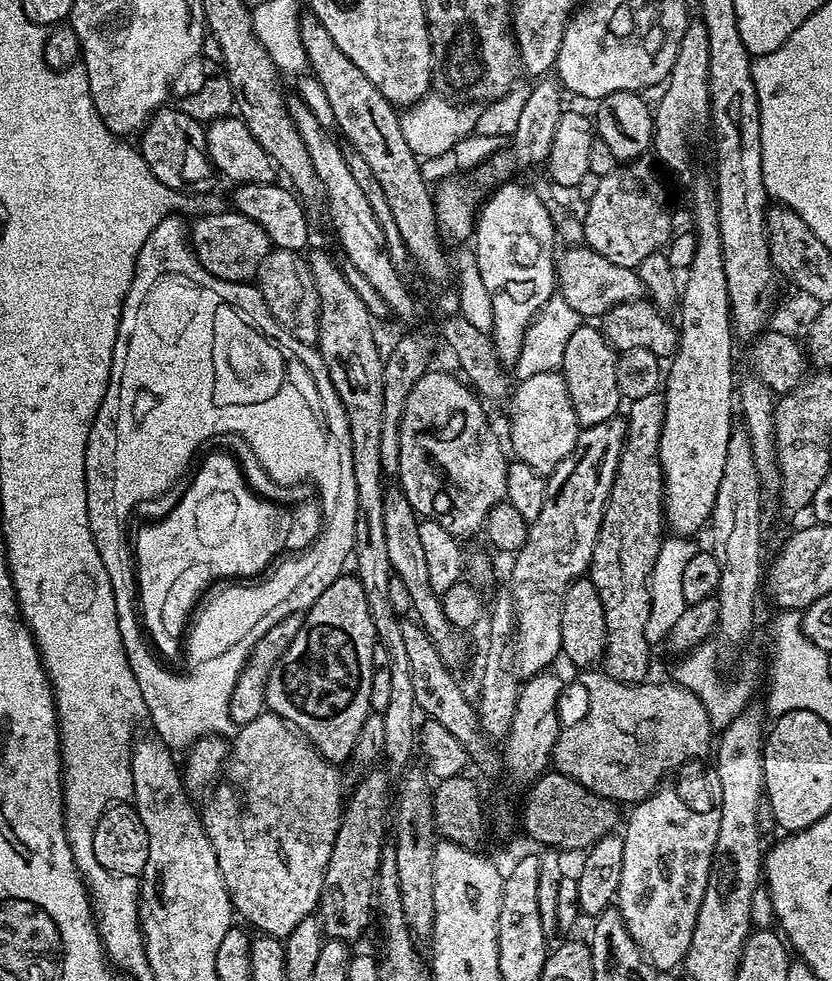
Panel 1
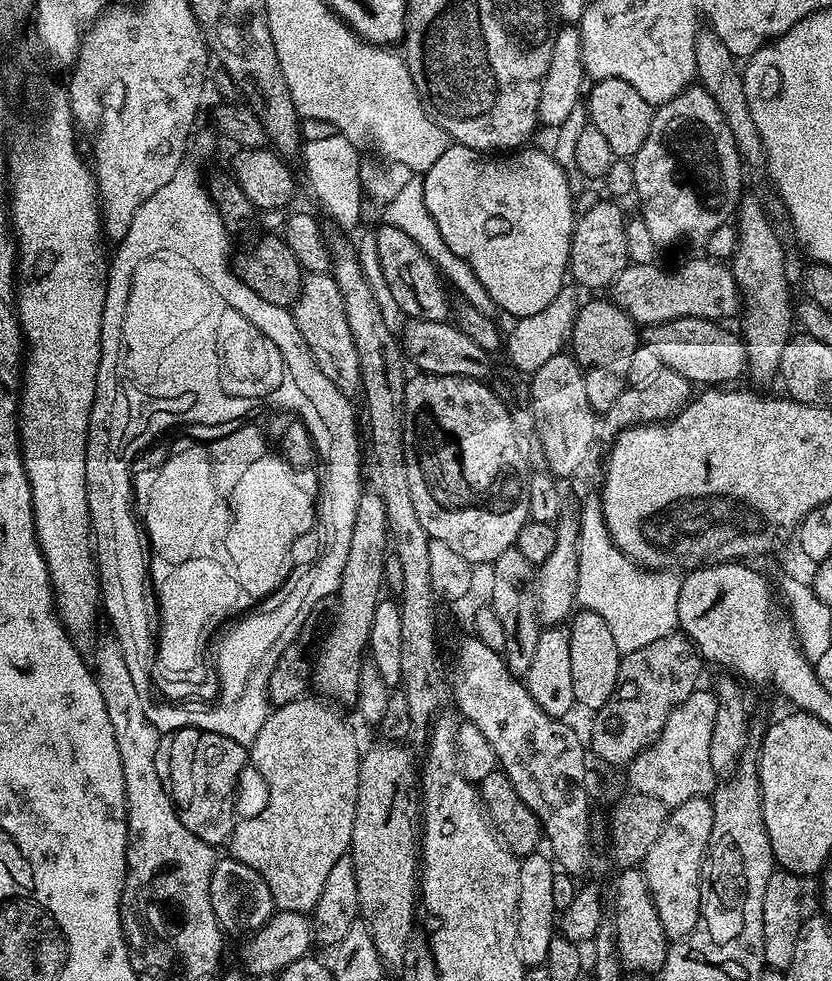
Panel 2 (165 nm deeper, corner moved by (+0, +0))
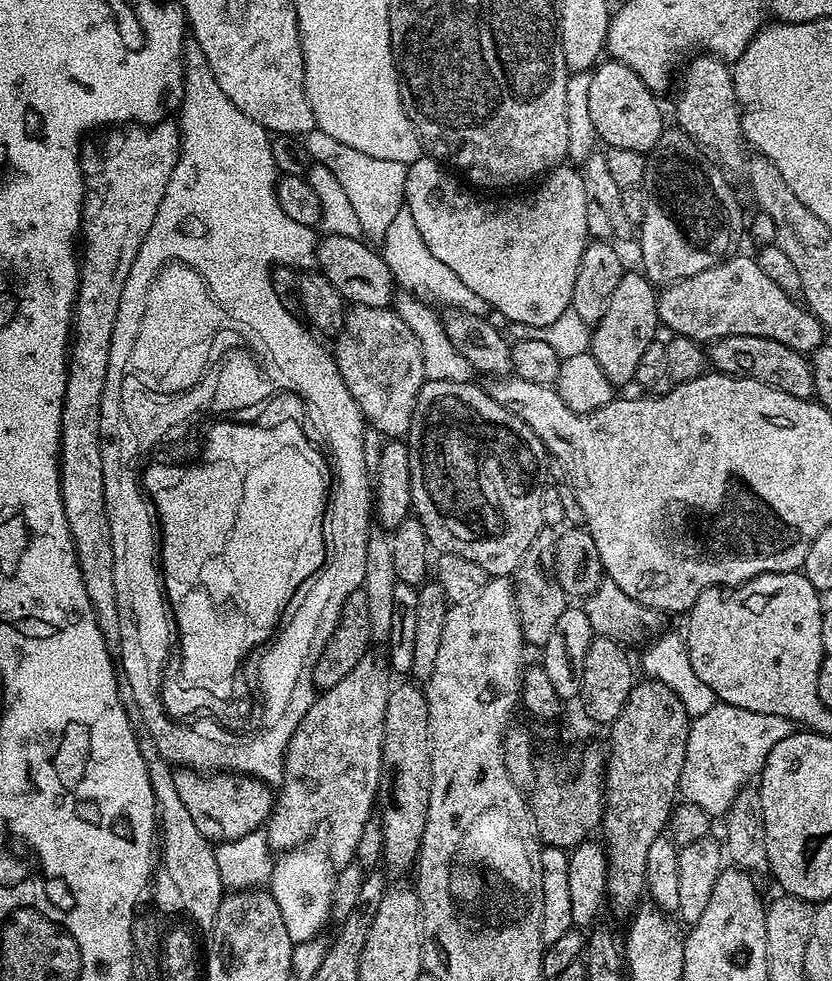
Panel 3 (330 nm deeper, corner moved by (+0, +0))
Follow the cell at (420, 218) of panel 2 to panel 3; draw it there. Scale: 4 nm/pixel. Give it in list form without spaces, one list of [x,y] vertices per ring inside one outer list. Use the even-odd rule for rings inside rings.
[[[407,206],[400,208],[398,214],[390,221],[384,239],[379,241],[378,251],[386,266],[390,266],[393,280],[403,291],[413,292],[418,299],[436,306],[444,304],[445,309],[460,309],[462,312],[483,317],[489,315],[488,303],[478,298],[478,294],[474,294],[474,290],[470,290],[470,286],[466,286],[466,282],[462,282],[462,278],[458,278],[458,274],[454,274],[450,266],[438,262],[438,258],[430,254],[430,246],[422,242],[422,234],[418,234],[414,214],[410,214]]]

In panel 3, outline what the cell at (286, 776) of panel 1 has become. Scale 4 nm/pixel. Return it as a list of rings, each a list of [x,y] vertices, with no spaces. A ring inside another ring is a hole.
[[[387,655],[363,656],[338,682],[338,686],[323,689],[294,730],[288,749],[285,750],[284,778],[274,796],[272,814],[266,821],[268,847],[272,850],[297,848],[313,839],[316,827],[328,820],[328,840],[332,865],[336,870],[353,863],[358,850],[358,838],[362,838],[362,826],[373,819],[382,788],[382,734],[386,722],[386,702],[390,691]]]

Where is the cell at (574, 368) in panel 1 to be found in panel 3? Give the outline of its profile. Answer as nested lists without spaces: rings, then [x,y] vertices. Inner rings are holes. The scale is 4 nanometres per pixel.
[[[625,271],[618,282],[614,294],[610,294],[610,302],[606,312],[591,329],[592,343],[590,351],[598,366],[602,366],[602,374],[614,386],[632,384],[636,378],[638,362],[646,346],[650,346],[657,339],[656,328],[660,324],[660,315],[656,305],[657,289],[649,282],[643,271]]]

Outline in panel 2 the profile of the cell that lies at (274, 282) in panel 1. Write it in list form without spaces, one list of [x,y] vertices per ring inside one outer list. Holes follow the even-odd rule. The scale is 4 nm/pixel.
[[[314,272],[305,275],[304,284],[300,287],[298,298],[290,311],[318,370],[322,370],[322,374],[326,374],[326,378],[330,378],[330,382],[334,382],[334,386],[338,386],[338,390],[343,396],[355,397],[355,392],[357,395],[362,388],[358,346],[354,346],[354,334],[350,332],[350,322],[346,320],[346,306],[342,302],[342,290],[338,290],[338,282],[334,282],[334,278],[328,272]]]

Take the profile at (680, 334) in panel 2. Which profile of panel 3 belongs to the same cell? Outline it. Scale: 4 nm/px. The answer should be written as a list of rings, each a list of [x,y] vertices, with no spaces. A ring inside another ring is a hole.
[[[734,334],[726,338],[718,338],[707,345],[706,351],[711,367],[723,372],[725,376],[744,376],[747,380],[757,380],[771,388],[782,390],[794,398],[813,399],[816,390],[816,379],[812,373],[811,359],[798,350],[790,350],[790,346],[782,346],[782,342],[774,342],[774,338],[758,338],[754,334]]]

